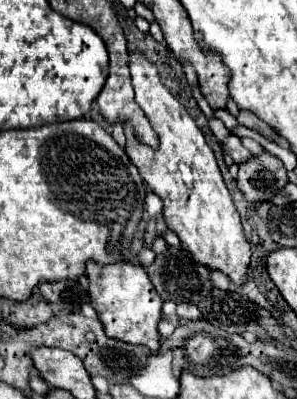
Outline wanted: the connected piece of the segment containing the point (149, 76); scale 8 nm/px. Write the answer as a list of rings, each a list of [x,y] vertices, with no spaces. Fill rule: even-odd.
[[[142,52],[130,54],[130,74],[136,90],[136,104],[144,110],[156,130],[160,148],[152,150],[150,146],[140,144],[132,132],[132,126],[126,124],[124,134],[128,138],[128,158],[138,168],[144,182],[162,198],[164,222],[180,238],[182,248],[190,252],[198,264],[224,272],[234,284],[244,284],[250,278],[252,250],[244,236],[240,214],[236,212],[232,196],[218,170],[214,152],[206,144],[204,134],[190,118],[186,108],[160,82],[156,66],[148,62]]]

